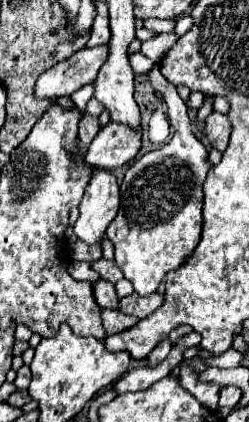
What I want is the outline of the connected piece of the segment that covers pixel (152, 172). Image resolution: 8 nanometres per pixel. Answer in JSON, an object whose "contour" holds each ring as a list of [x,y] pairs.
{"contour":[[[154,67],[148,77],[152,87],[164,97],[168,119],[176,133],[170,143],[146,153],[130,165],[120,185],[122,205],[118,217],[114,217],[110,229],[106,229],[106,235],[114,245],[116,265],[124,273],[124,279],[134,285],[138,295],[154,293],[166,273],[178,269],[198,245],[202,229],[202,185],[210,169],[208,151],[194,137],[188,109],[176,93],[176,87],[162,77],[158,67]]]}

